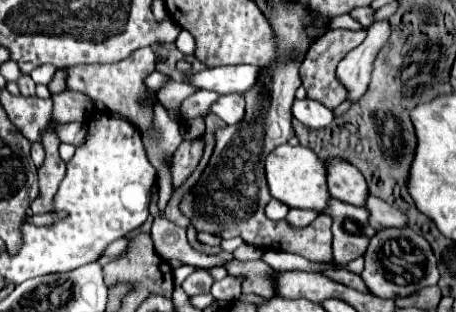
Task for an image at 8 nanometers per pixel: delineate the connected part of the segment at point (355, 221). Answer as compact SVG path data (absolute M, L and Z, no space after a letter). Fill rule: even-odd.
M329 199L325 215L333 217L333 259L339 265L347 265L355 257L361 257L367 249L367 239L375 235L375 229L367 223L367 209Z

